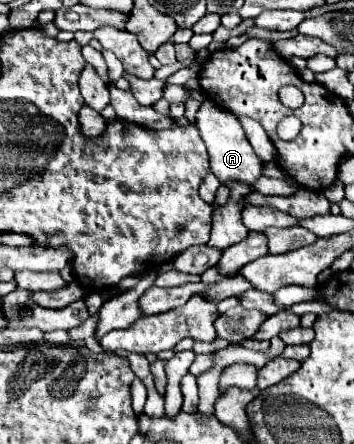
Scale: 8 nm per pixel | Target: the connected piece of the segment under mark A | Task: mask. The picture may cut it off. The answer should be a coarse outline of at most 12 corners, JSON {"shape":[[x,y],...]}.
{"shape":[[205,98],[197,128],[221,182],[253,184],[263,162],[239,120]]}

